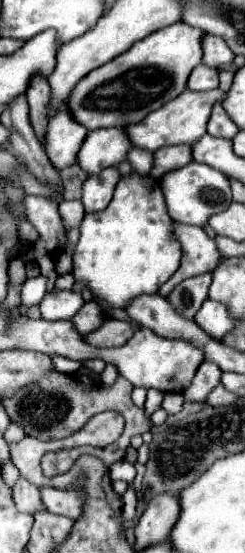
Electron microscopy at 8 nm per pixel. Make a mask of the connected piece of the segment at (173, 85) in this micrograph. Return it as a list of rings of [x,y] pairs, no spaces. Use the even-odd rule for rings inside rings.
[[[174,23],[134,43],[126,53],[98,69],[92,69],[84,79],[80,79],[68,101],[72,115],[90,131],[102,127],[126,127],[142,121],[150,111],[160,109],[186,89],[192,69],[202,63],[202,37],[202,29],[194,29],[186,23]]]

